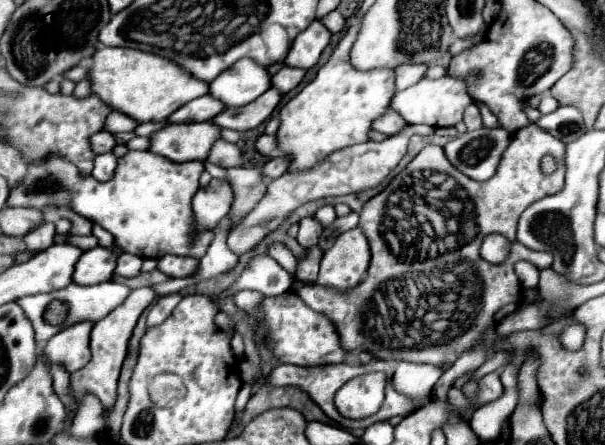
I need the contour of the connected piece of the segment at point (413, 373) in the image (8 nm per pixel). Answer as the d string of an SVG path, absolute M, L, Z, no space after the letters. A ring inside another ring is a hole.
M398 362L392 386L396 392L406 396L416 408L422 408L430 402L430 392L436 384L436 380L442 376L442 368L430 366L430 364L404 364Z

